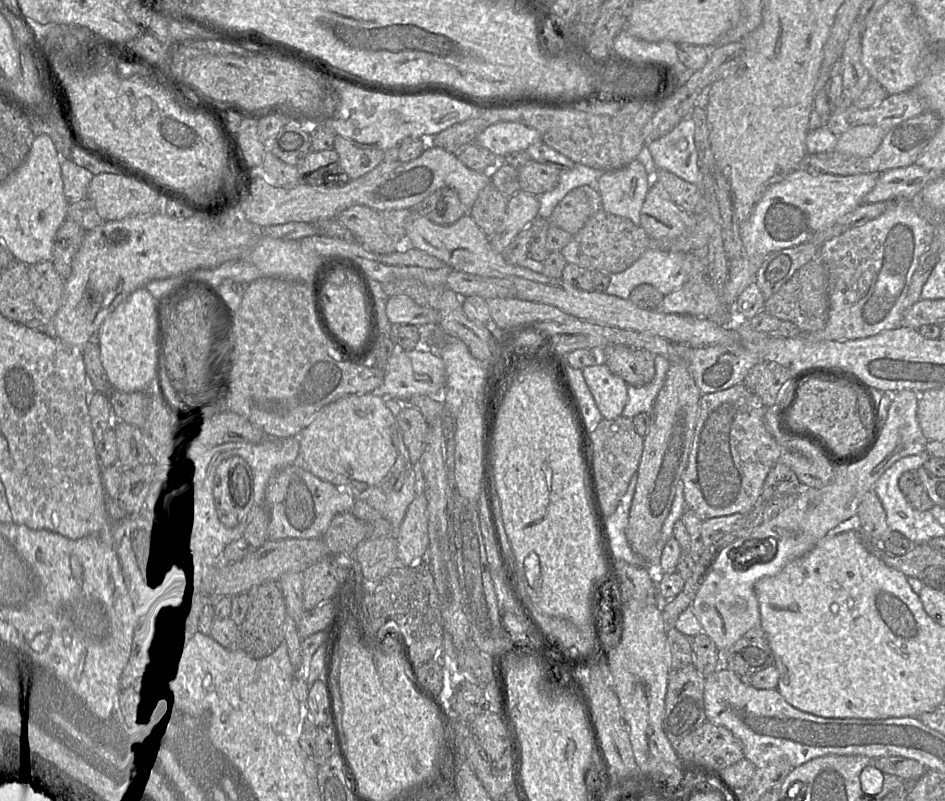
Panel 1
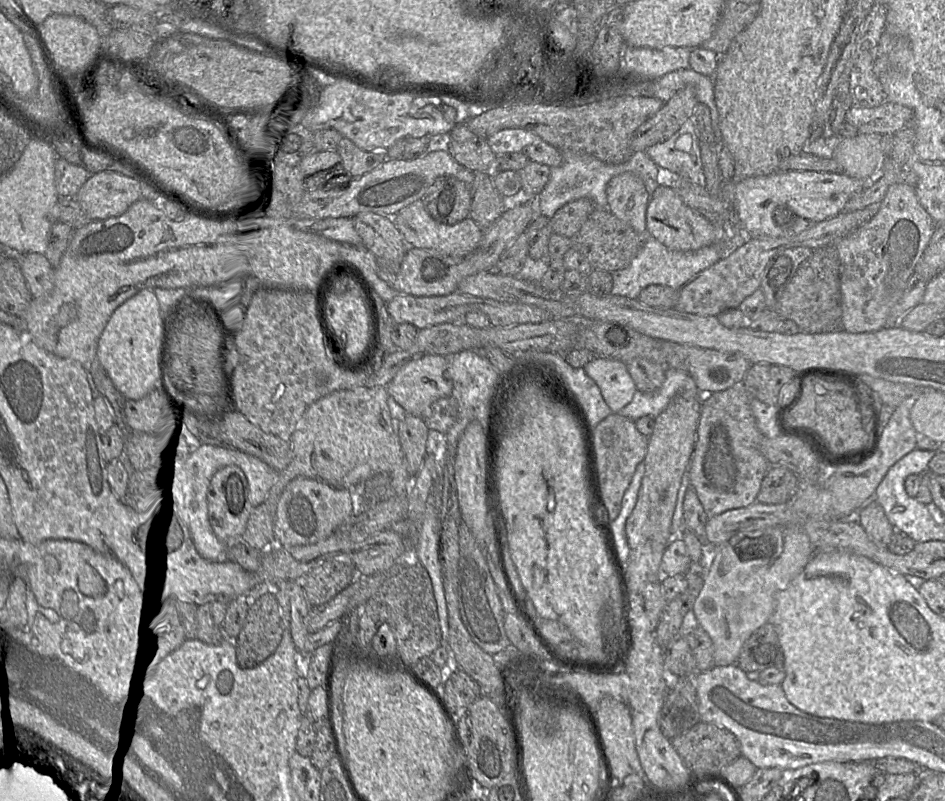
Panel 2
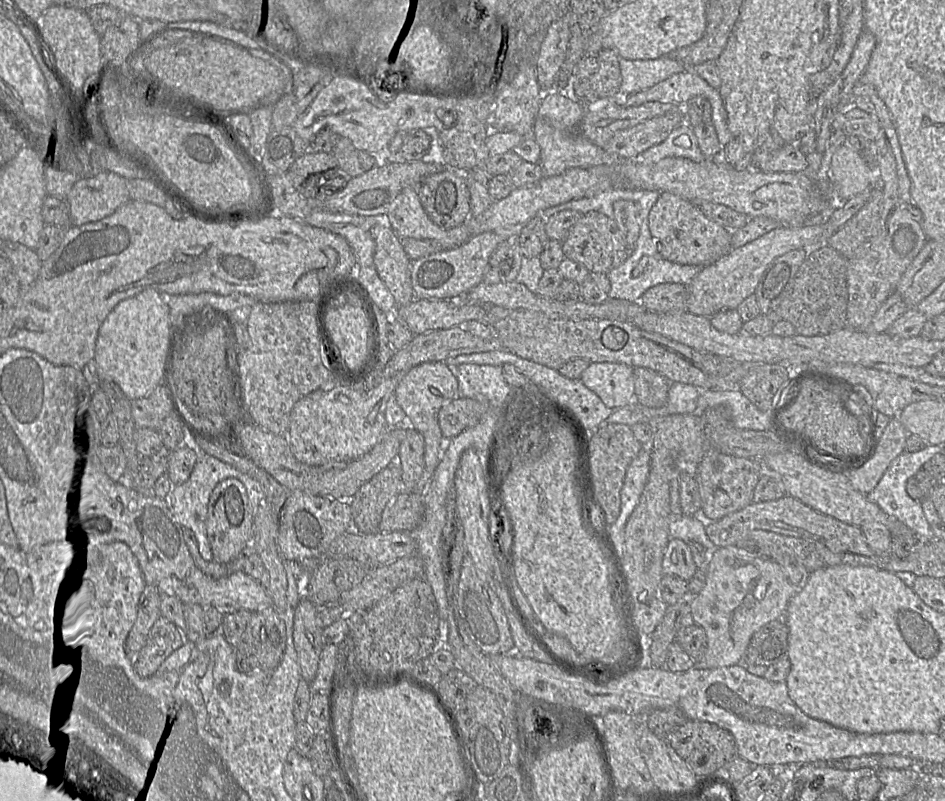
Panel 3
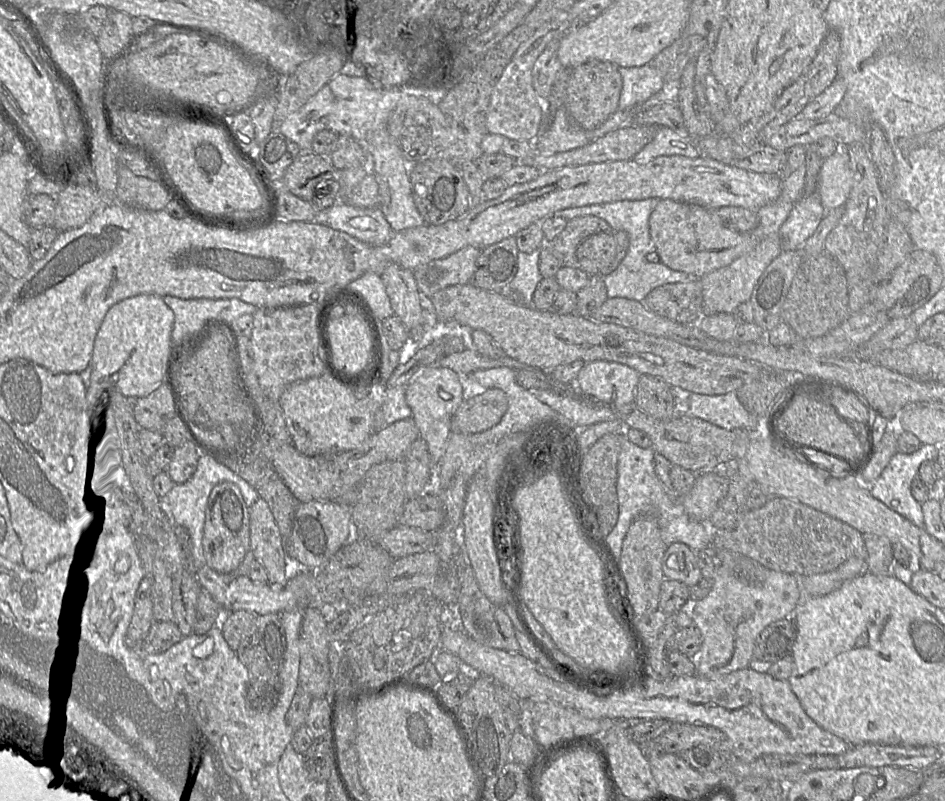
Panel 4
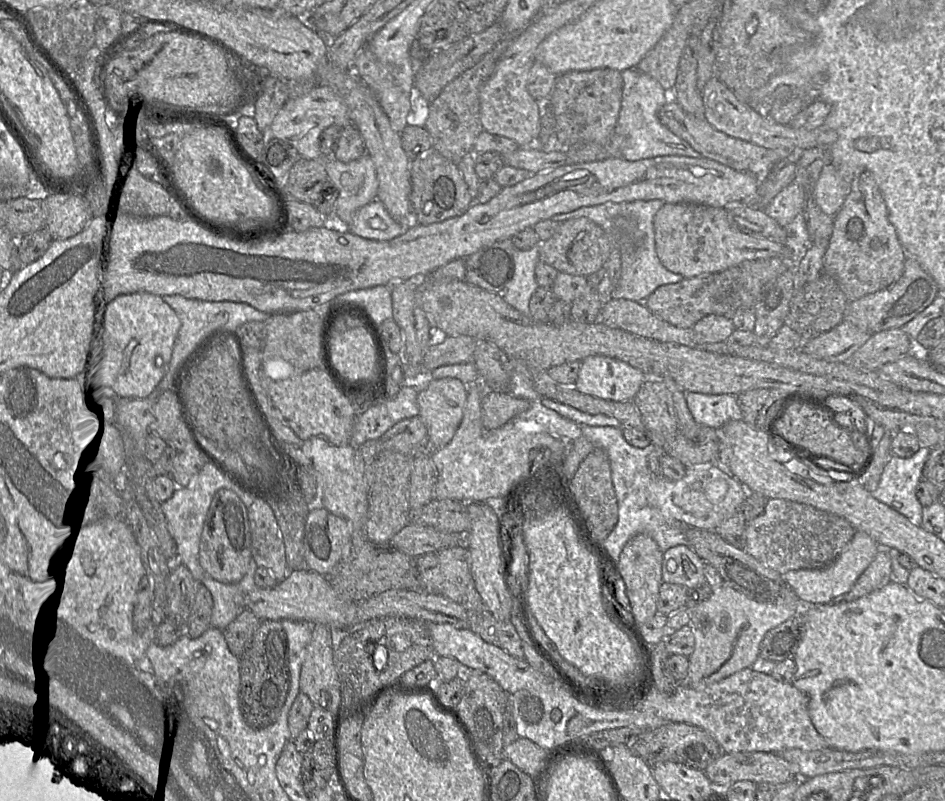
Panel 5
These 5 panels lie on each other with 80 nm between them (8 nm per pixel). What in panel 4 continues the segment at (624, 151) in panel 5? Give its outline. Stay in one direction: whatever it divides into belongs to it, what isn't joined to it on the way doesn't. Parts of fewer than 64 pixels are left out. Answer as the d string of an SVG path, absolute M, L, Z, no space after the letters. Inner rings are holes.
M647 63L635 67L618 67L623 86L618 110L642 104L661 90L664 80L656 68ZM658 126L654 138L633 157L633 160L644 165L658 156L669 155L681 155L689 158L701 156L691 136L682 136L669 127Z

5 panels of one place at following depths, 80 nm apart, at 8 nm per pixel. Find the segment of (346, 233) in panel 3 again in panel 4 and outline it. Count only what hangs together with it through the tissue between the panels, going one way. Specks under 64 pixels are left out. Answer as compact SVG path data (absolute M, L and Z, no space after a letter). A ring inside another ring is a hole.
M337 201L329 208L317 210L313 222L326 224L373 246L388 243L394 234L379 206L364 208Z

